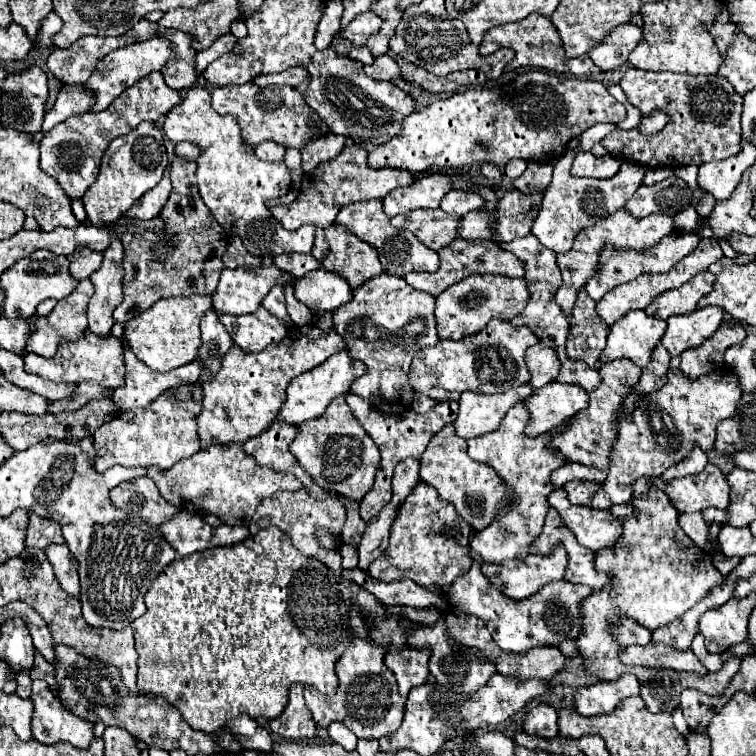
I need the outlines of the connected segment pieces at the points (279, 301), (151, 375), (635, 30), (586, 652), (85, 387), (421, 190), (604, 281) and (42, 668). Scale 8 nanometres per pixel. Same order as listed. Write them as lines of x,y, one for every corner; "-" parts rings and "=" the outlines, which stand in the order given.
273,286
271,292
263,298
263,308
267,309
273,316
277,316
279,320
285,320
285,324
291,326
291,320
287,313
285,302
283,302
283,288
281,286
=
125,348
125,386
111,392
113,402
119,410
133,410
149,406
161,392
181,384
197,382
201,374
199,362
189,362
171,372
153,372
149,366
141,364
133,352
=
621,24
615,28
597,48
589,50
587,56
603,70
615,70
627,62
629,52
641,42
643,30
635,24
=
649,486
649,490
643,496
633,496
629,502
635,510
631,518
621,518
623,534
621,544
617,548
603,548
601,552
595,552
595,568
599,572
609,572
611,582
605,588
593,590
593,596
587,596
581,602
581,634
577,638
579,652
585,660
587,672
597,672
601,680
617,680
623,672
631,672
631,668
621,666
618,653
623,650
616,640
609,634
609,622
615,610
621,610
635,618
639,624
645,624
645,628
661,628
681,614
685,614
691,606
695,606
699,600
707,596
713,588
725,584
723,574
713,566
713,560
707,552
697,548
679,528
677,524
677,510
671,506
665,492
659,492
657,488
=
87,380
87,382
81,382
79,386
77,386
77,390
69,396
69,398
65,398
65,400
57,400
57,402
51,402
51,406
49,406
49,412
51,414
59,414
59,412
73,412
73,410
77,410
77,408
83,408
89,400
93,400
93,398
97,398
97,396
103,396
105,394
105,388
101,388
97,382
93,382
93,380
=
433,172
429,176
417,178
407,188
395,188
393,192
389,192
381,200
383,212
393,218
397,214
405,214
415,208
439,208
441,198
449,190
451,190
449,176
441,172
=
683,232
683,234
669,234
665,236
665,240
661,240
655,248
651,248
649,252
629,252
629,250
613,250
613,248
605,248
603,254
601,254
601,266
599,266
599,274
593,276
585,290
587,294
599,302
609,290
613,290
615,286
623,284
623,282
629,282
631,278
637,278
641,274
661,274
661,272
667,272
675,262
679,262
681,258
685,258
689,252
693,252
693,248
697,248
699,244
699,236
697,234
691,234
691,232
=
35,652
35,662
33,662
33,668
29,670
29,674
31,674
31,680
37,680
37,678
45,680
49,684
49,688
55,692
57,682
55,682
53,666
49,662
45,662
45,658
39,652

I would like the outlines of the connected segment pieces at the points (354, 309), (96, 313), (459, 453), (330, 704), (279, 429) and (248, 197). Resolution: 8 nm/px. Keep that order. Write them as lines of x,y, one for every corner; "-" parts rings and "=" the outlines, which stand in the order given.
381,274
353,290
353,300
333,312
335,330
343,336
351,358
367,364
367,374
351,384
351,392
369,400
384,413
401,415
411,410
415,390
409,390
407,374
419,348
439,342
435,330
435,298
411,288
403,278
=
113,240
113,244
109,244
109,248
103,252
101,268
97,268
93,276
89,276
89,280
95,286
95,294
91,296
91,302
87,308
89,330
99,336
109,336
113,326
111,312
123,300
121,258
123,258
121,240
=
445,424
445,428
441,428
441,432
431,438
431,444
435,444
435,448
427,448
421,456
421,480
435,486
441,500
455,504
457,512
475,530
485,528
485,524
491,524
497,510
505,504
509,496
509,490
503,480
489,464
481,464
469,458
467,442
455,434
455,424
=
351,638
349,648
337,660
339,688
333,696
325,696
312,686
305,686
304,699
317,726
327,728
331,722
343,722
357,738
383,738
393,734
403,720
405,698
397,692
397,682
393,672
383,664
385,648
379,648
373,640
=
275,420
273,426
247,440
243,444
243,450
247,454
251,454
259,466
269,466
271,470
275,472
291,472
293,476
297,476
303,484
303,488
307,490
307,494
313,498
313,500
327,500
329,496
341,500
341,504
349,504
349,500
345,496
339,496
339,494
329,494
325,490
321,490
311,478
309,474
305,474
305,470
297,464
295,456
289,451
289,447
296,437
297,426
281,422
281,420
=
193,86
185,92
181,104
177,104
167,116
165,116
165,124
163,124
165,134
169,136
171,142
181,142
181,140
189,140
195,142
197,146
201,146
201,156
197,160
197,184
199,184
199,194
203,198
203,202
209,206
211,214
215,216
215,220
225,228
227,236
241,236
243,246
247,248
249,254
261,258
263,266
269,266
273,262
273,256
277,254
287,254
287,252
311,252
311,246
314,244
316,227
305,225
298,230
285,230
281,226
279,220
275,220
271,216
271,210
267,206
269,200
277,200
281,196
285,196
291,188
291,176
289,170
283,162
261,162
255,158
253,150
249,150
243,140
241,140
241,132
239,132
239,124
233,116
221,116
217,112
213,112
211,108
211,92
203,86

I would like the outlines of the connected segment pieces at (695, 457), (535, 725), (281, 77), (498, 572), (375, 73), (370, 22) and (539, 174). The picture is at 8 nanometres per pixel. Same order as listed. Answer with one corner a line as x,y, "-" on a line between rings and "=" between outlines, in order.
695,446
693,452
691,452
681,464
671,466
661,478
663,478
663,482
669,482
669,480
673,480
673,478
683,478
683,476
689,476
689,474
697,474
697,472
701,472
705,466
707,466
707,454
703,454
701,448
=
539,704
531,708
525,716
523,730
533,736
555,738
557,736
557,708
553,708
551,704
=
287,68
285,72
279,72
279,74
257,76
253,82
257,82
257,84
287,84
287,86
297,88
305,80
309,80
309,72
305,68
=
563,544
553,546
553,554
529,554
525,560
505,560
505,564
485,564
483,572
489,582
509,598
523,600
533,596
551,580
561,580
567,568
567,552
=
379,56
371,66
365,66
365,74
375,80
393,80
399,78
399,68
391,56
=
365,12
361,16
357,16
347,28
345,32
341,32
343,38
349,38
353,44
361,46
367,42
367,38
381,26
381,18
373,12
=
529,162
525,172
516,180
514,187
528,194
541,190
545,192
547,186
551,183
553,173
552,164
539,164
539,162

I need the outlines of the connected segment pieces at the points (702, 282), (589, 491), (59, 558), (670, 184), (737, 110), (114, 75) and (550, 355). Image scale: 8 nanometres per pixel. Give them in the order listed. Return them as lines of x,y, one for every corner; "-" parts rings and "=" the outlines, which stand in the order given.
701,272
701,274
693,276
693,280
689,280
689,284
657,296
645,308
645,312
649,316
661,318
661,320
667,320
669,316
675,316
675,314
695,312
697,302
713,290
713,284
715,284
715,276
711,272
=
573,480
573,482
565,484
567,498
579,506
591,506
591,498
599,488
601,488
601,484
597,484
597,482
581,482
581,480
=
53,544
53,546
47,546
45,548
45,554
55,570
55,576
61,584
61,588
65,592
69,592
69,596
73,598
79,598
79,564
77,564
77,558
69,552
69,548
63,544
=
671,176
653,186
637,188
637,192
629,198
625,208
635,218
645,218
649,214
677,216
681,210
689,206
689,202
691,202
689,186
681,178
=
629,68
621,78
619,86
623,88
627,100
641,110
641,116
649,116
653,110
661,110
669,116
669,124
653,136
643,136
637,130
615,130
613,134
601,140
601,146
619,160
629,160
635,164
643,164
645,168
681,168
681,166
701,166
713,160
725,160
739,152
741,140
741,106
743,96
735,92
729,80
719,76
689,76
689,74
673,74
673,72
649,72
649,70
635,70
=
151,38
145,42
137,42
137,44
131,44
127,48
109,52
105,58
99,60
95,72
87,80
89,92
93,92
93,98
95,98
95,104
89,112
105,110
123,90
127,90
129,86
133,86
141,78
149,76
151,72
161,72
161,68
165,66
165,60
169,60
169,40
165,40
165,38
=
539,340
533,348
529,348
525,362
531,372
529,386
533,390
539,390
545,384
553,382
557,372
561,370
561,362
557,358
557,350
553,348
553,340

